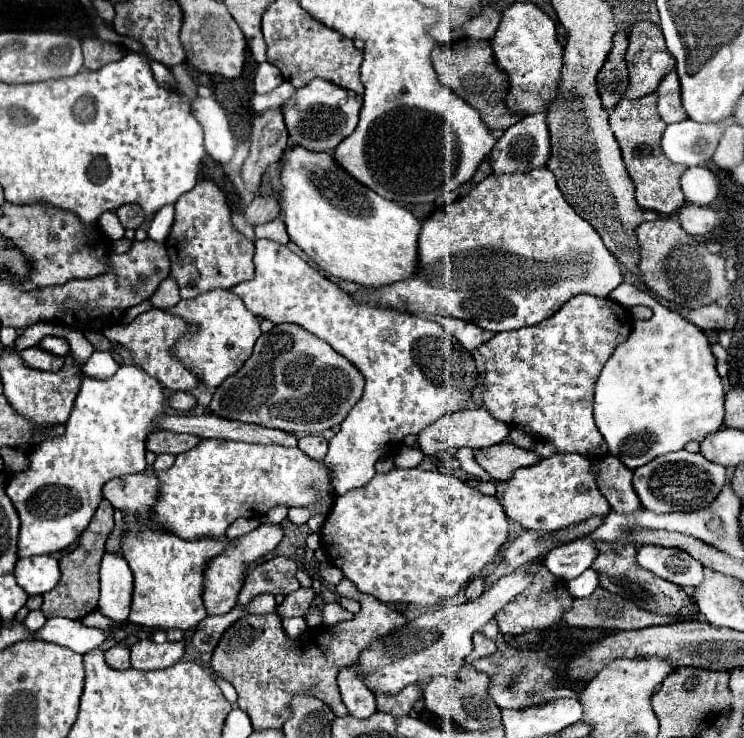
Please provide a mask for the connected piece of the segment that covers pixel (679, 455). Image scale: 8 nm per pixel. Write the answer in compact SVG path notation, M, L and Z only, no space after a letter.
M677 450L665 454L637 470L633 470L633 486L641 504L657 514L669 512L693 512L707 508L727 482L725 466L709 462L703 454L691 454L687 450Z

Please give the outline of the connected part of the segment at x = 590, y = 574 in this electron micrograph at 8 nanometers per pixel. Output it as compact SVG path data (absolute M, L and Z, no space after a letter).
M593 568L585 570L579 578L573 578L573 580L567 582L567 590L569 590L569 594L571 594L573 598L585 598L585 596L589 596L597 586L599 586L599 574L597 574Z

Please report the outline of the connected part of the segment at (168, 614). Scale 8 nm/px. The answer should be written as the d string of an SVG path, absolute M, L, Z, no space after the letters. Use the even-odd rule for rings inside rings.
M153 522L143 524L147 526L145 530L137 530L127 536L127 540L123 540L123 558L127 558L127 564L133 572L135 578L135 590L133 590L133 606L131 606L131 614L127 618L127 622L133 624L141 624L147 628L161 628L161 630L169 630L169 628L179 628L179 630L191 630L195 628L205 616L205 606L203 606L203 572L205 566L211 558L217 558L225 552L225 546L231 544L231 540L227 536L221 538L199 538L199 540L183 540L177 538L177 534L169 534L167 530L155 528Z

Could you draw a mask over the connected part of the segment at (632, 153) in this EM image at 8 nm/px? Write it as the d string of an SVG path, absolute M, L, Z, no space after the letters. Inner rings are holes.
M649 94L639 100L627 100L623 98L609 116L613 134L621 146L623 162L627 166L627 172L631 180L635 182L637 192L637 204L645 210L655 210L661 214L675 214L681 206L685 206L685 196L681 192L679 178L687 170L687 166L677 166L661 154L661 136L667 128L667 124L657 114L657 94Z

